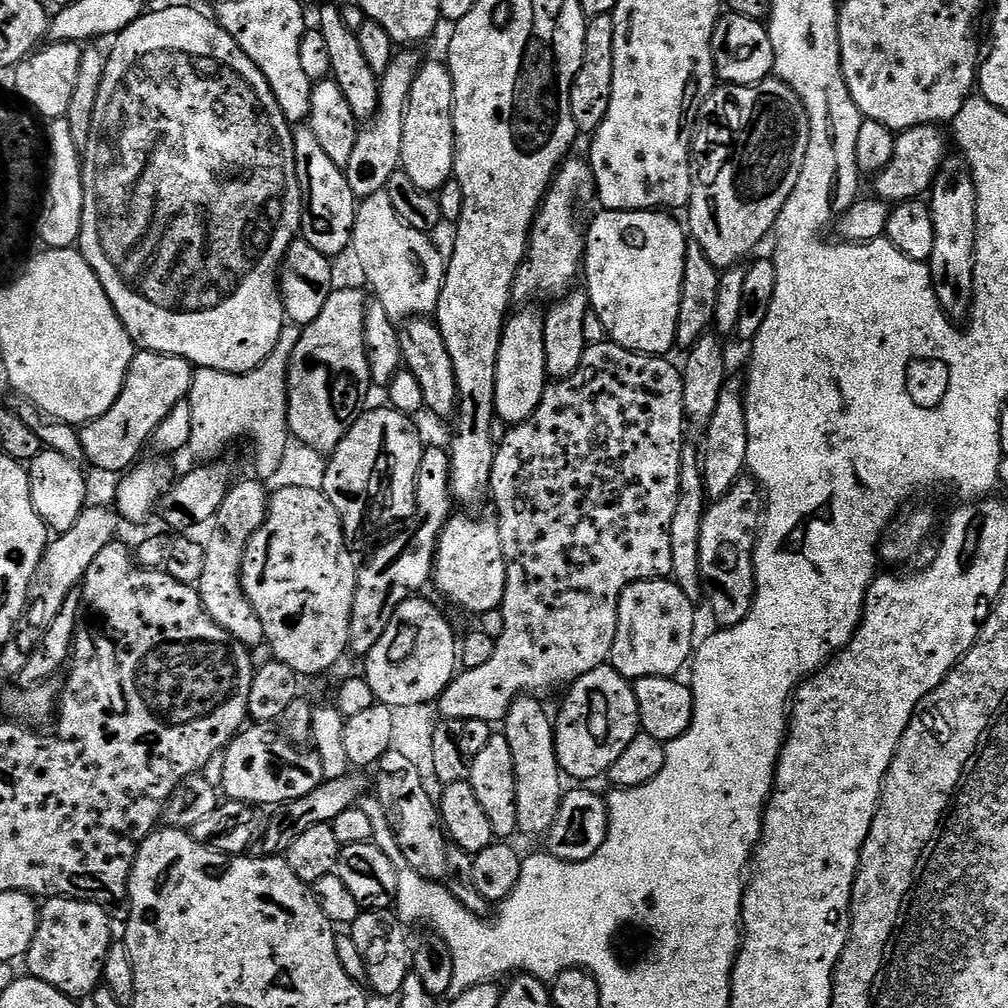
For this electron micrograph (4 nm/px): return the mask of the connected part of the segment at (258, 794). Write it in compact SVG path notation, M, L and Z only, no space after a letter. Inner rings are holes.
M272 726L245 727L223 753L222 771L223 795L228 795L225 797L229 801L249 806L285 804L310 794L325 781L322 762L315 751L293 744Z

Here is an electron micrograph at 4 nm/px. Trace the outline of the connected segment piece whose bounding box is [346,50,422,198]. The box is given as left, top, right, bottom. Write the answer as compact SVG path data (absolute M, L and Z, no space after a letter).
M400 50L393 55L390 66L386 66L386 70L379 77L380 107L376 115L357 131L354 151L350 154L350 162L346 169L350 190L354 190L357 198L385 191L390 178L400 168L402 130L404 115L408 109L408 95L414 78L420 73L422 63L422 57L416 52L419 51Z

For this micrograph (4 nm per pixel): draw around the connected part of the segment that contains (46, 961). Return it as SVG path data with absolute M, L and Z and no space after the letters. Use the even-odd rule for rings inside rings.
M67 898L45 899L39 913L40 921L26 957L27 975L54 986L54 990L77 1002L83 1001L93 990L101 987L106 954L114 943L113 917L107 908Z

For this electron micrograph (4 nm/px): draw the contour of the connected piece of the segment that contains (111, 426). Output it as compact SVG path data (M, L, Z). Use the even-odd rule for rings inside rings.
M137 351L126 370L124 385L114 406L79 429L84 460L104 472L127 473L141 459L140 451L149 447L166 414L170 414L178 402L187 400L192 388L193 371L193 365L177 356Z

